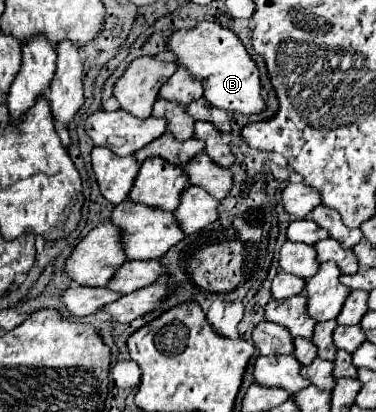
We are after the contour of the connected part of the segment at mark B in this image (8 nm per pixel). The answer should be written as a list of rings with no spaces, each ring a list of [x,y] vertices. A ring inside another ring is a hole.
[[[199,22],[193,30],[175,30],[167,38],[167,48],[177,56],[177,64],[203,84],[203,98],[209,106],[241,114],[253,114],[265,108],[259,70],[241,40],[229,28],[223,28],[217,22]]]

